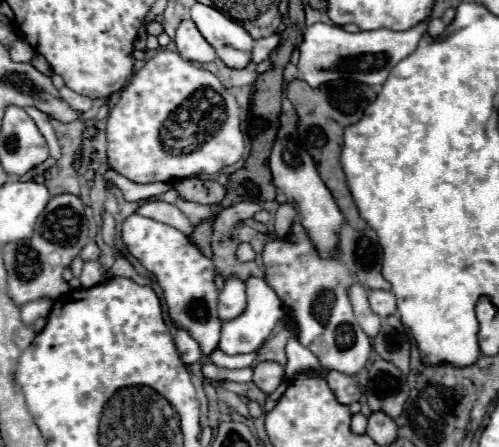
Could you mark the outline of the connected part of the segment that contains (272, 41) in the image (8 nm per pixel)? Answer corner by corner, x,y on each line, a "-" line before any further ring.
274,31
272,35
268,35
268,37
264,37
264,39
258,39
256,43
254,43
254,51
252,51
252,61
254,63
260,63
260,61
264,61
264,59
268,59
268,55
270,55
270,51
278,45
278,41
280,41
280,35

